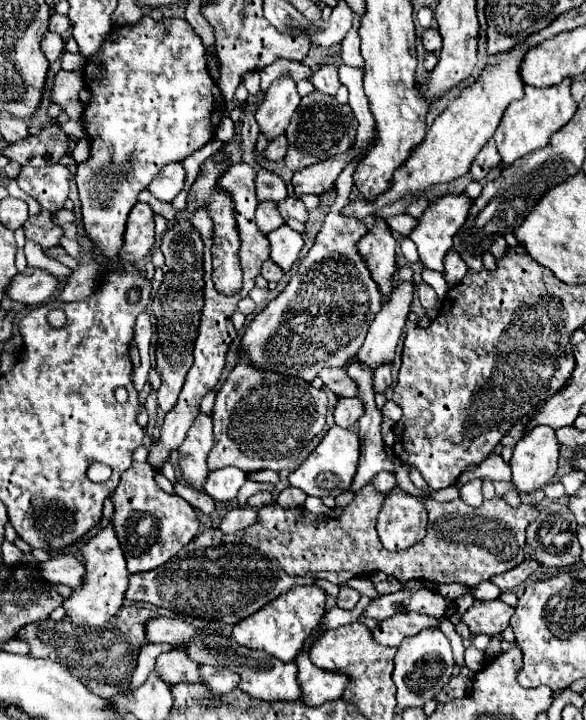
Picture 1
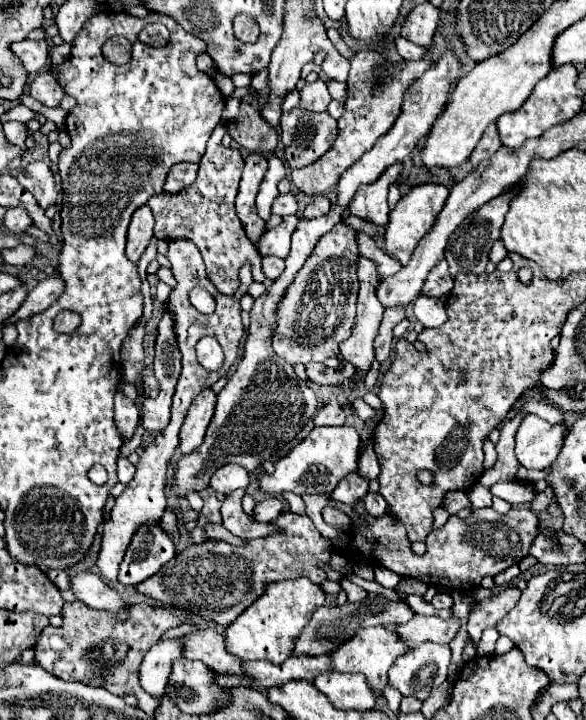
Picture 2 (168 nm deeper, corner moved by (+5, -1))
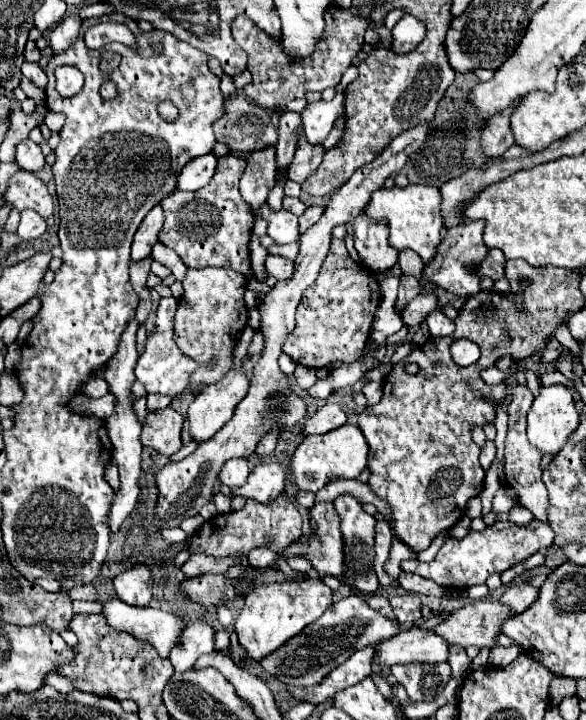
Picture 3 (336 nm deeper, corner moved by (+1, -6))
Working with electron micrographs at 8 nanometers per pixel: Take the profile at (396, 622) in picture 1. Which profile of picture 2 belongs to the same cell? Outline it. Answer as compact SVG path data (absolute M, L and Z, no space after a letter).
M415 614L407 624L401 624L397 628L397 634L411 648L415 644L423 644L423 642L449 644L455 638L459 626L461 626L461 622L459 622L457 616L451 616L449 620L443 620L439 616Z

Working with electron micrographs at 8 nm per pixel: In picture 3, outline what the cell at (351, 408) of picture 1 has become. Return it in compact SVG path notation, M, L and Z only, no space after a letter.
M327 403L327 405L319 407L315 415L307 417L305 433L307 435L313 435L313 433L323 435L323 433L329 433L329 431L345 425L345 423L347 423L347 415L343 413L343 409L335 403Z

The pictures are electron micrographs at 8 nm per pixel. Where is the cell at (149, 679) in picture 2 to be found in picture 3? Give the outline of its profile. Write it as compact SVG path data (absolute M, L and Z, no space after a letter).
M199 619L193 623L187 623L183 633L179 635L179 643L171 649L169 661L175 667L175 671L191 671L195 661L203 653L211 653L213 647L213 627L211 621Z

